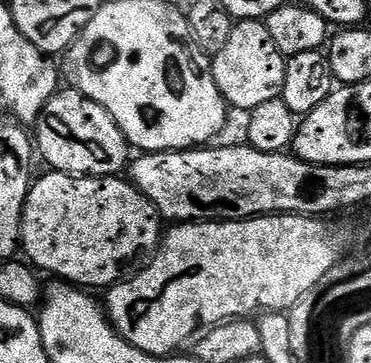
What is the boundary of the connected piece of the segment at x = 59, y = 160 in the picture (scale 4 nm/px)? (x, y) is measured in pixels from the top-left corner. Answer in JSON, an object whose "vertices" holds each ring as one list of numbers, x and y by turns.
{"vertices":[[57,91,34,122,36,128,34,145,39,156,41,153,48,167,57,173,67,173,77,177,115,177,123,174,126,169,126,161,124,165,126,142,123,133,117,130,114,119,108,116,108,112,100,108,98,103,87,100,81,93,67,92]]}

